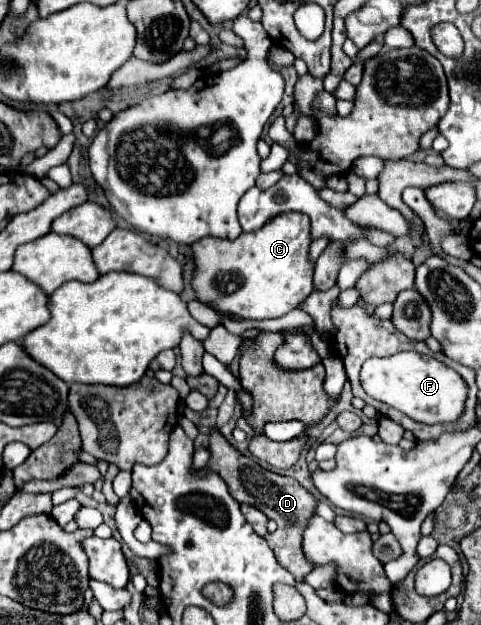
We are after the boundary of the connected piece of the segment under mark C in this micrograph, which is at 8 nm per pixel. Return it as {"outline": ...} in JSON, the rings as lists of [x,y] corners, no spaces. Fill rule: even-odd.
{"outline":[[[282,212],[268,220],[260,230],[242,232],[236,240],[224,238],[202,238],[192,246],[194,250],[194,276],[192,290],[196,300],[218,310],[228,312],[238,318],[280,318],[304,302],[312,292],[312,270],[314,264],[308,262],[310,246],[310,218],[302,212]]]}

